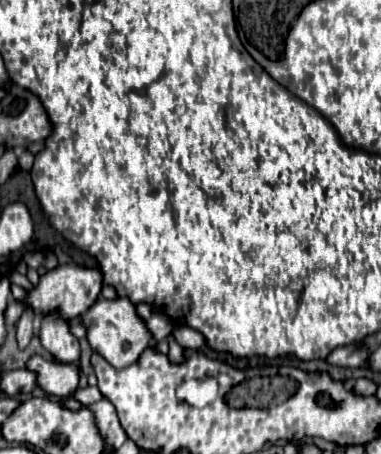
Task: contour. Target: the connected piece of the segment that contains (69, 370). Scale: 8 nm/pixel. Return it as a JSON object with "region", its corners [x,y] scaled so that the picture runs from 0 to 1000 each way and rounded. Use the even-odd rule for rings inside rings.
{"region":[[[105,782],[73,791],[68,813],[94,822],[94,844],[115,857],[121,870],[173,874],[205,852],[205,813],[189,804],[163,804],[147,795],[121,795]]]}

